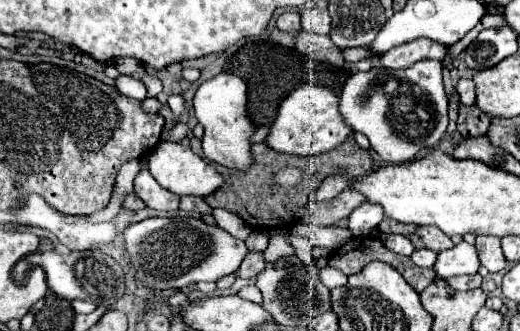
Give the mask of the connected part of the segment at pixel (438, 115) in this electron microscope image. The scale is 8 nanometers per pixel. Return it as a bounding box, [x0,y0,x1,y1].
[339,59,447,163]

